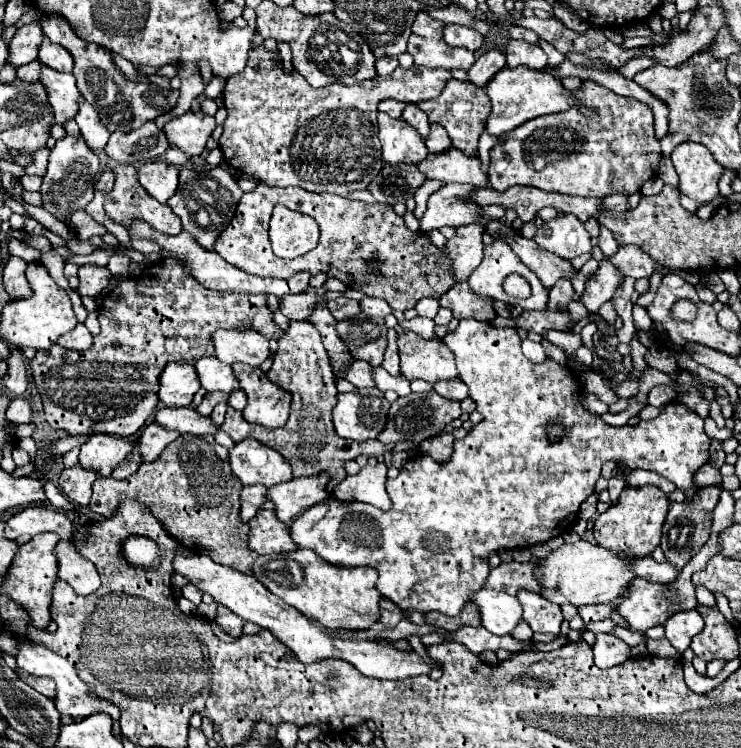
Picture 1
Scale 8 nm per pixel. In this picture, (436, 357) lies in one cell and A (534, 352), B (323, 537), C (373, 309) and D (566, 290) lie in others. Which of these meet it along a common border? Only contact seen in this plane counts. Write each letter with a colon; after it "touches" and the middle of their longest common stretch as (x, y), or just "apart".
A: apart
B: touches (453, 355)
C: apart
D: apart

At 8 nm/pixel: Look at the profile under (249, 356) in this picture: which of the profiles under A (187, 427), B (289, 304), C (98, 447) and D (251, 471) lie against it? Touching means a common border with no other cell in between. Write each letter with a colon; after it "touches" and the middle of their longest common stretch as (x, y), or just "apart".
A: apart
B: apart
C: touches (236, 329)
D: apart

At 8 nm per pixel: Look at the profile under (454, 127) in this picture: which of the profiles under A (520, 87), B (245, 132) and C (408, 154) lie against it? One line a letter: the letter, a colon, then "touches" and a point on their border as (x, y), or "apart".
A: touches (490, 106)
B: touches (433, 97)
C: apart

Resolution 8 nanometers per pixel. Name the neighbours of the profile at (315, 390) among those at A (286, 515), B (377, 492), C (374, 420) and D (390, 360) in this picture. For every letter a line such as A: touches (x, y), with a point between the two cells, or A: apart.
A: touches (318, 473)
B: touches (338, 483)
C: touches (337, 432)
D: apart

